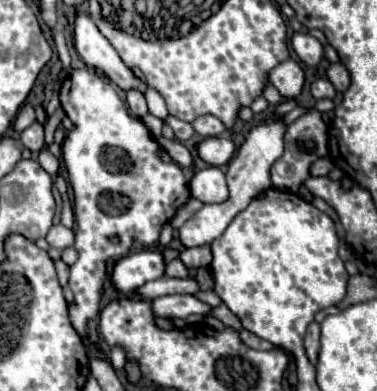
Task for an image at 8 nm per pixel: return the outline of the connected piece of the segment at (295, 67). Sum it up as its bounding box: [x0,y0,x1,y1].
[268,59,304,99]

